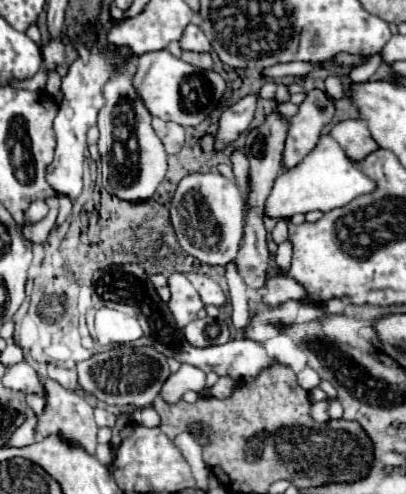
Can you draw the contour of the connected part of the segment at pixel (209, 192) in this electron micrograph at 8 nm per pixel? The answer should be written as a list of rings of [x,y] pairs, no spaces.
[[[189,173],[181,179],[173,195],[171,223],[185,253],[207,265],[227,265],[237,257],[243,239],[245,217],[241,193],[237,185],[221,173]]]

